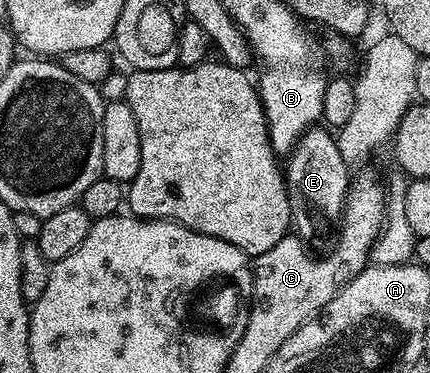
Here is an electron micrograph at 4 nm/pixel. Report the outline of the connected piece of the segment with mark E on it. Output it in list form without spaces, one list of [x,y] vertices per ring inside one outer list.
[[[330,128],[306,129],[286,158],[285,180],[294,236],[304,243],[330,238],[343,219],[349,184],[349,166],[341,155],[336,134]]]

